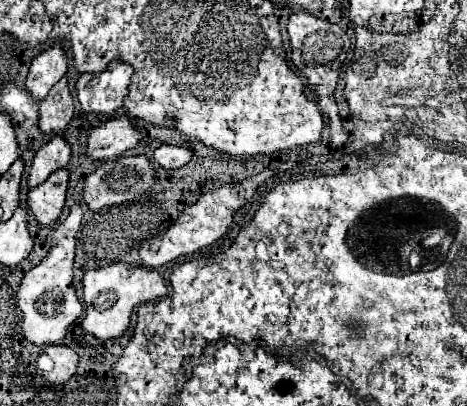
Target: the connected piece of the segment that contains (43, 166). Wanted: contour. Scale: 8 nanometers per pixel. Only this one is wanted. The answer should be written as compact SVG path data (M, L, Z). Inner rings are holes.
M54 136L48 140L34 156L34 162L30 166L28 186L36 188L40 186L52 172L64 168L72 158L72 148L62 136Z

